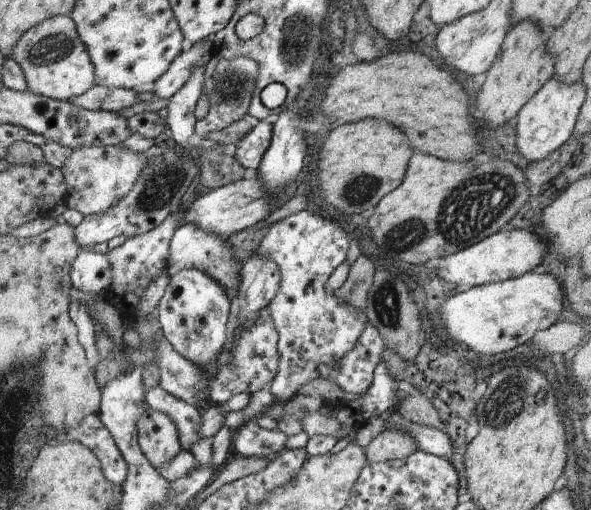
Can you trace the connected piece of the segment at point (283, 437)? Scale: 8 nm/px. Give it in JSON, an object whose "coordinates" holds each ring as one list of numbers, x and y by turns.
{"coordinates":[[248,421,234,436,234,449,243,457,275,458,286,449,288,434,282,430,268,430]]}

